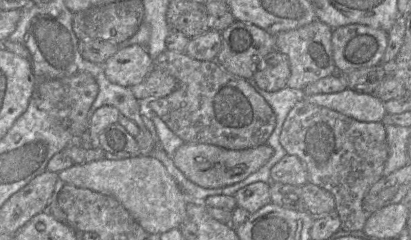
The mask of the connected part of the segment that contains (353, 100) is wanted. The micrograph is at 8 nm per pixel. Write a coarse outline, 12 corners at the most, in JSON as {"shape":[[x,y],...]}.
{"shape":[[348,88],[301,99],[360,122],[381,122],[385,102]]}

